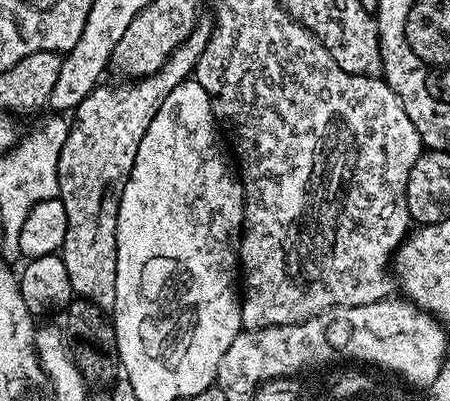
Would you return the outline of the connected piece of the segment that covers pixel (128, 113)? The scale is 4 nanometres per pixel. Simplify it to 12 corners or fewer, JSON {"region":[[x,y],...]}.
{"region":[[201,21],[154,74],[97,87],[58,157],[73,296],[111,312],[118,209]]}

